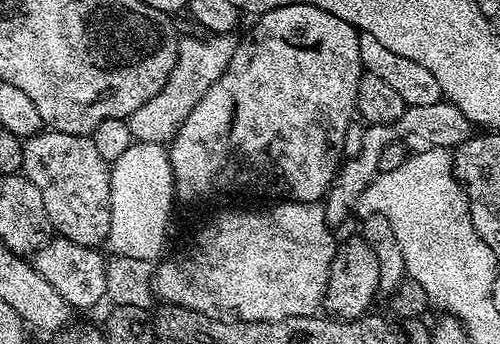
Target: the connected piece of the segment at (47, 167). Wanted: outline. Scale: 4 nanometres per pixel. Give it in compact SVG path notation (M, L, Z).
M41 131L27 138L23 145L22 173L38 187L49 226L55 232L57 229L63 240L89 247L103 246L111 231L110 165L98 155L98 147L94 147L91 136Z

